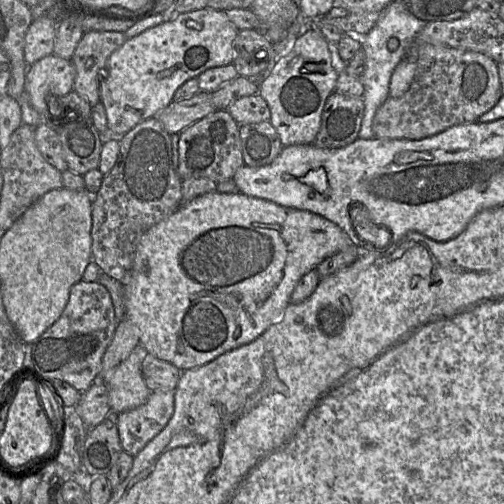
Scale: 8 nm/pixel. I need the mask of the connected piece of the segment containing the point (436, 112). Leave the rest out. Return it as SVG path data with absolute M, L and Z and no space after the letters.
M441 45L416 47L416 73L409 89L399 98L388 97L376 111L372 130L380 139L420 140L452 126L470 124L493 108L502 96L497 63L488 56Z

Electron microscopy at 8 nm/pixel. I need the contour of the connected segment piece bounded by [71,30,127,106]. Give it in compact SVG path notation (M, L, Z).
M117 31L85 32L76 46L71 61L76 75L73 90L91 106L100 102L99 81L105 73L108 57L127 40Z

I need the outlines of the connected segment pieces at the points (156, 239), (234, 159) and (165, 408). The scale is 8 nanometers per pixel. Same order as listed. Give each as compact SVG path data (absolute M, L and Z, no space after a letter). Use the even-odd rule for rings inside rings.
M209 192L181 204L167 218L152 226L137 245L129 282L124 285L125 318L138 329L140 345L147 353L168 361L181 371L206 364L221 354L248 344L260 336L283 315L290 303L291 294L307 272L315 269L324 259L348 249L352 245L349 236L332 221L306 210L280 206L272 201L237 193Z
M215 110L180 132L178 153L178 175L181 180L209 178L219 183L232 179L237 169L244 165L239 124L227 110Z
M151 391L147 401L117 416L122 449L136 456L167 425L174 412L175 391Z

